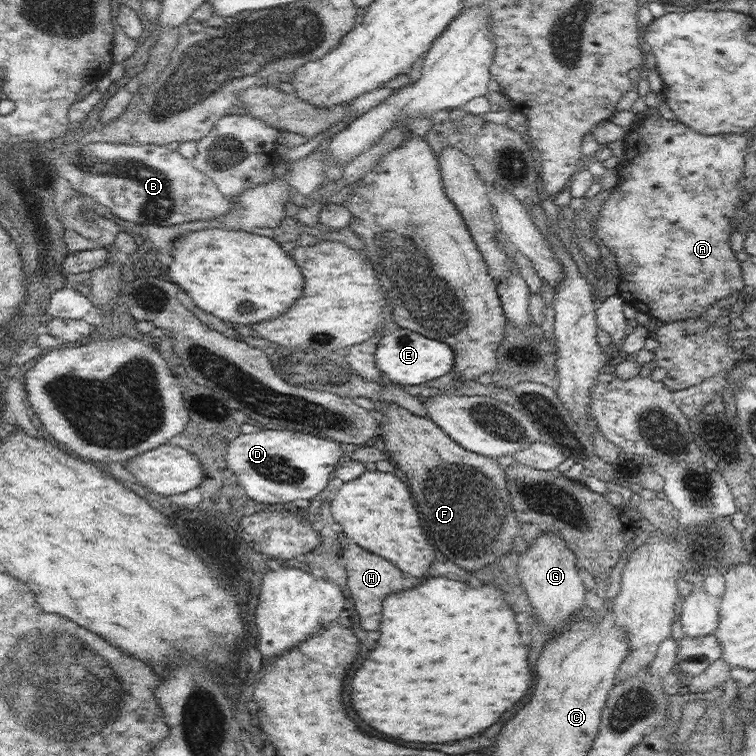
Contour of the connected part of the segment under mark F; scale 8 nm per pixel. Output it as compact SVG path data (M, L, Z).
M375 400L375 404L383 414L379 426L380 430L384 430L381 435L385 450L390 461L408 476L410 488L416 496L416 504L424 520L422 528L426 530L430 544L464 570L477 572L486 566L496 566L501 556L506 556L513 550L514 539L521 536L520 525L511 506L504 467L494 458L466 450L429 417L412 414L398 404L388 404L382 400Z

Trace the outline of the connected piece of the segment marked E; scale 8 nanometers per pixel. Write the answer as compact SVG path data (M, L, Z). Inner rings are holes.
M395 326L386 331L376 347L378 370L387 379L400 385L422 384L450 373L454 366L454 357L454 350L446 342L438 342L416 334L413 330Z

